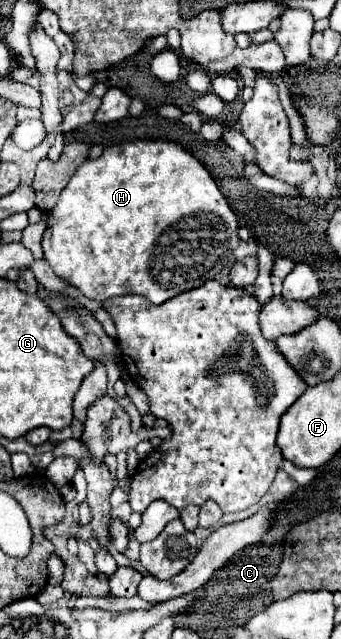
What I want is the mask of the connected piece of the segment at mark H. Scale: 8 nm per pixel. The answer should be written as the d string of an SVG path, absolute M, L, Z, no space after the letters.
M133 140L127 144L117 144L107 148L99 158L95 160L87 160L83 162L77 172L71 176L69 184L63 188L57 206L49 212L47 216L47 230L43 234L43 254L45 260L51 264L51 268L55 270L55 274L63 276L65 280L69 280L71 284L75 284L85 296L105 302L109 298L117 298L117 296L127 296L127 294L141 294L145 298L149 298L153 304L161 304L181 292L187 292L191 288L197 288L201 284L205 284L207 280L215 280L215 276L233 262L233 252L239 246L239 222L237 216L233 214L233 210L229 208L225 196L219 192L213 176L207 172L207 168L191 154L187 152L181 144L175 142L167 142L167 140Z

